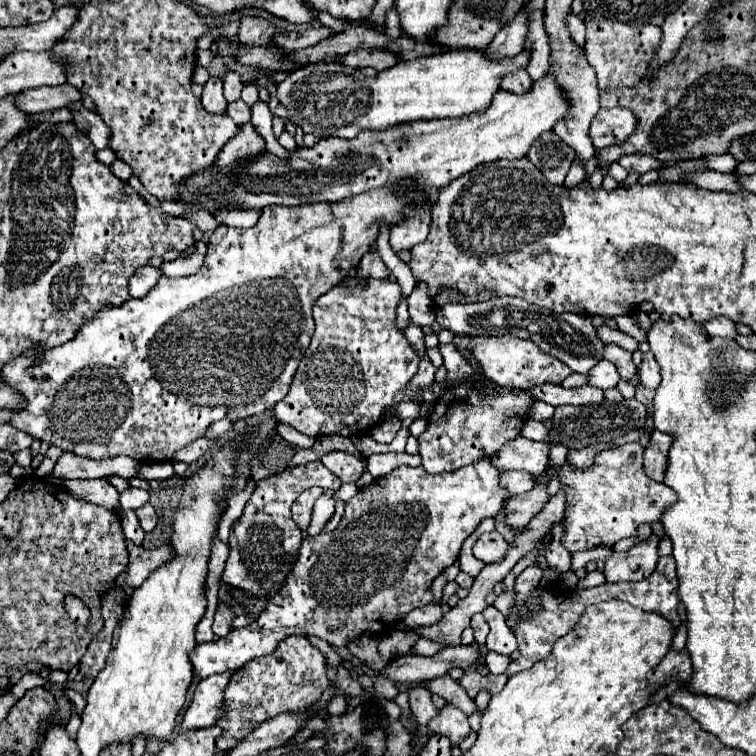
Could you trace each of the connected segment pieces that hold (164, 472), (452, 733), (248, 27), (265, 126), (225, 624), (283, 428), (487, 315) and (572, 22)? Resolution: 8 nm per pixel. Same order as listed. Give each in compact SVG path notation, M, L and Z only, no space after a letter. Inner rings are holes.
M166 461L166 463L142 463L142 469L140 471L142 473L136 475L140 479L146 479L146 473L144 471L148 471L148 479L150 477L152 479L170 479L174 475L174 467L172 467L170 461Z
M454 705L442 707L438 711L438 715L428 723L428 727L438 735L446 735L454 745L460 743L462 739L466 739L468 733L470 733L470 725L468 725L466 713L462 713Z
M244 17L242 23L240 23L240 35L238 35L236 41L238 41L238 43L246 43L246 45L272 45L270 35L272 35L274 31L280 31L280 29L276 29L272 23L268 23L268 21L264 21L264 19Z
M258 99L250 109L252 109L250 123L252 123L254 131L264 139L266 151L268 151L268 153L278 153L280 157L286 157L286 149L280 147L280 143L276 141L276 137L274 137L274 133L272 133L272 117L274 117L274 115L270 113L268 103L262 101L262 99Z
M218 605L216 615L214 615L214 633L218 637L225 637L231 630L234 613L228 605Z
M278 425L278 435L282 439L286 439L288 443L296 445L296 447L312 447L314 445L314 437L308 437L308 435L302 435L300 431L296 431L294 427L288 427L288 425Z
M502 297L498 301L486 301L484 305L474 303L470 305L446 305L436 311L436 321L442 325L442 329L448 329L456 335L482 335L480 329L484 329L484 335L516 335L522 339L534 341L542 351L552 353L560 361L564 361L574 373L586 373L590 371L598 361L604 359L604 343L596 337L596 327L590 317L576 315L576 313L554 313L550 309L530 305L528 301L522 301L518 297ZM468 311L470 321L458 321Z
M572 13L572 17L568 19L568 29L570 29L570 35L574 37L574 41L576 41L578 45L584 45L584 43L586 43L586 39L584 39L584 21L582 21L580 17L576 17L574 13Z

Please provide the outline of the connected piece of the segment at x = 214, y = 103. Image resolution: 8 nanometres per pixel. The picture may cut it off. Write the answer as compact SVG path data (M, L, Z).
M210 77L208 83L204 85L204 93L202 93L202 107L212 113L212 115L224 115L228 103L222 95L222 81L220 77Z

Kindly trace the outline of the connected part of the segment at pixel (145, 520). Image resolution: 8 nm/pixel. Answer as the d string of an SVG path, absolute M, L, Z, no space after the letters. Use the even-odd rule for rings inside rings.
M146 503L144 507L136 509L136 515L140 519L140 527L144 529L144 533L152 533L154 527L156 527L156 523L158 523L158 517L156 517L154 507L150 503Z

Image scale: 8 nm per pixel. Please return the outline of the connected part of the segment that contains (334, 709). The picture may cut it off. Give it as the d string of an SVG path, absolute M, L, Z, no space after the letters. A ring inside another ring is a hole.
M345 696L334 697L326 708L329 715L341 715L345 712L347 702Z

